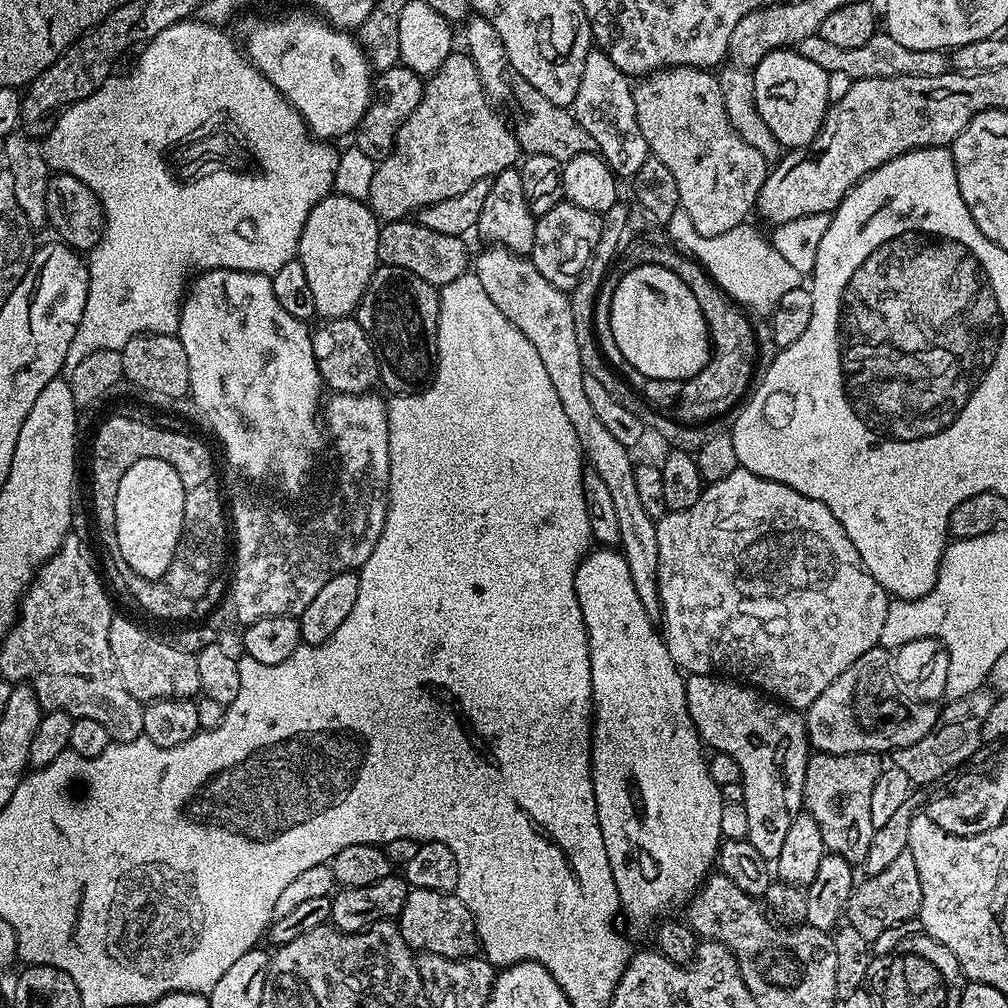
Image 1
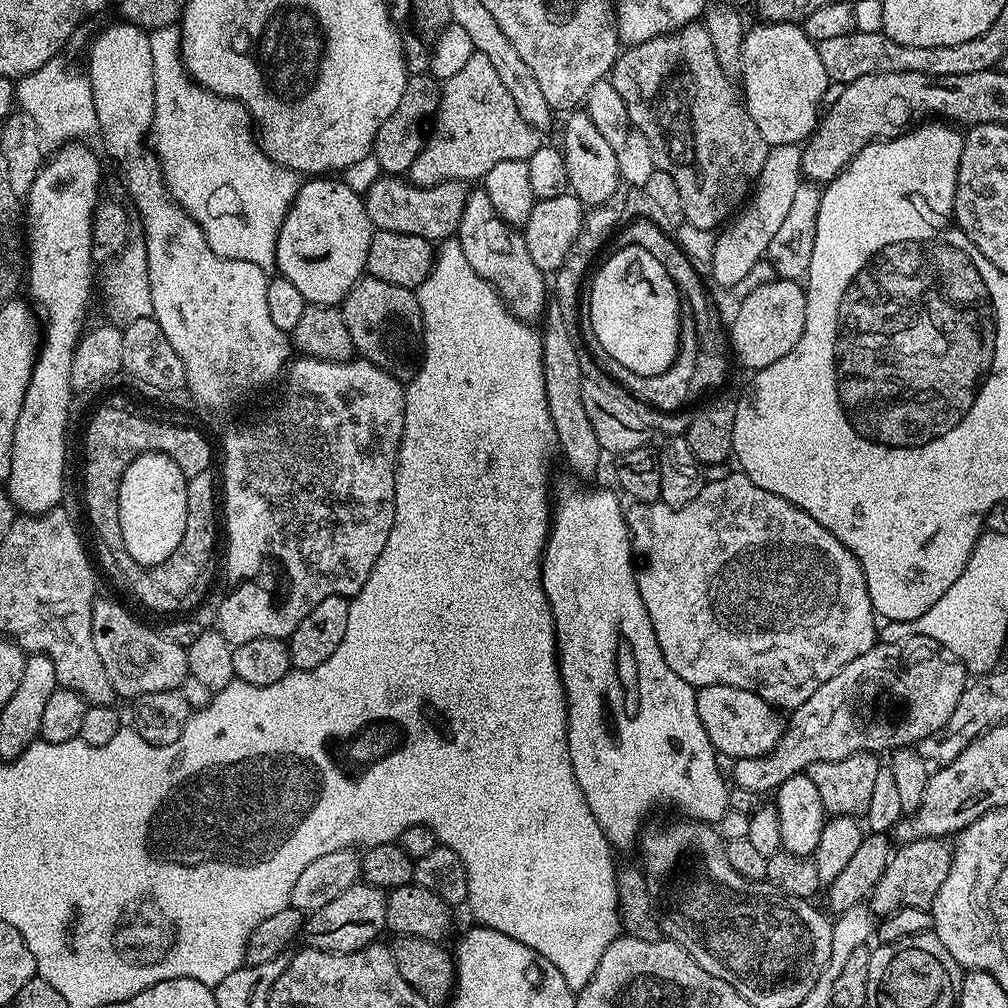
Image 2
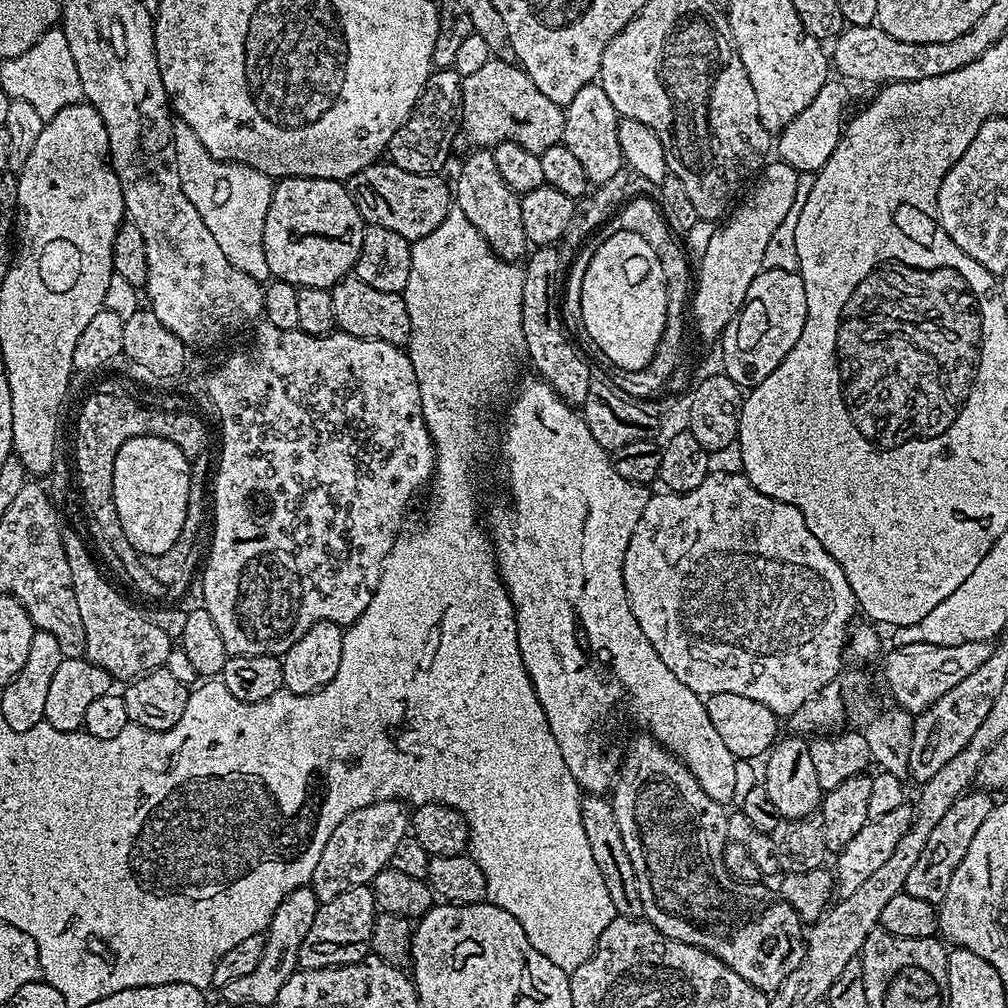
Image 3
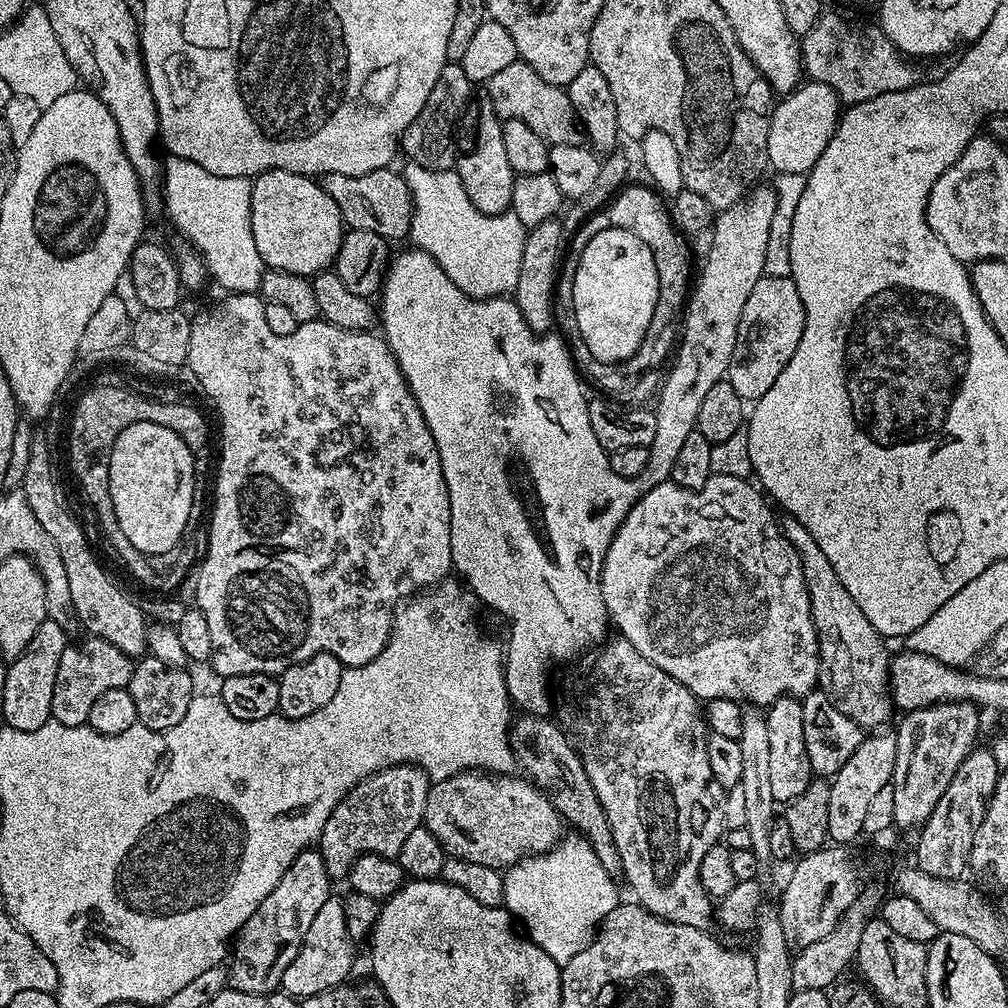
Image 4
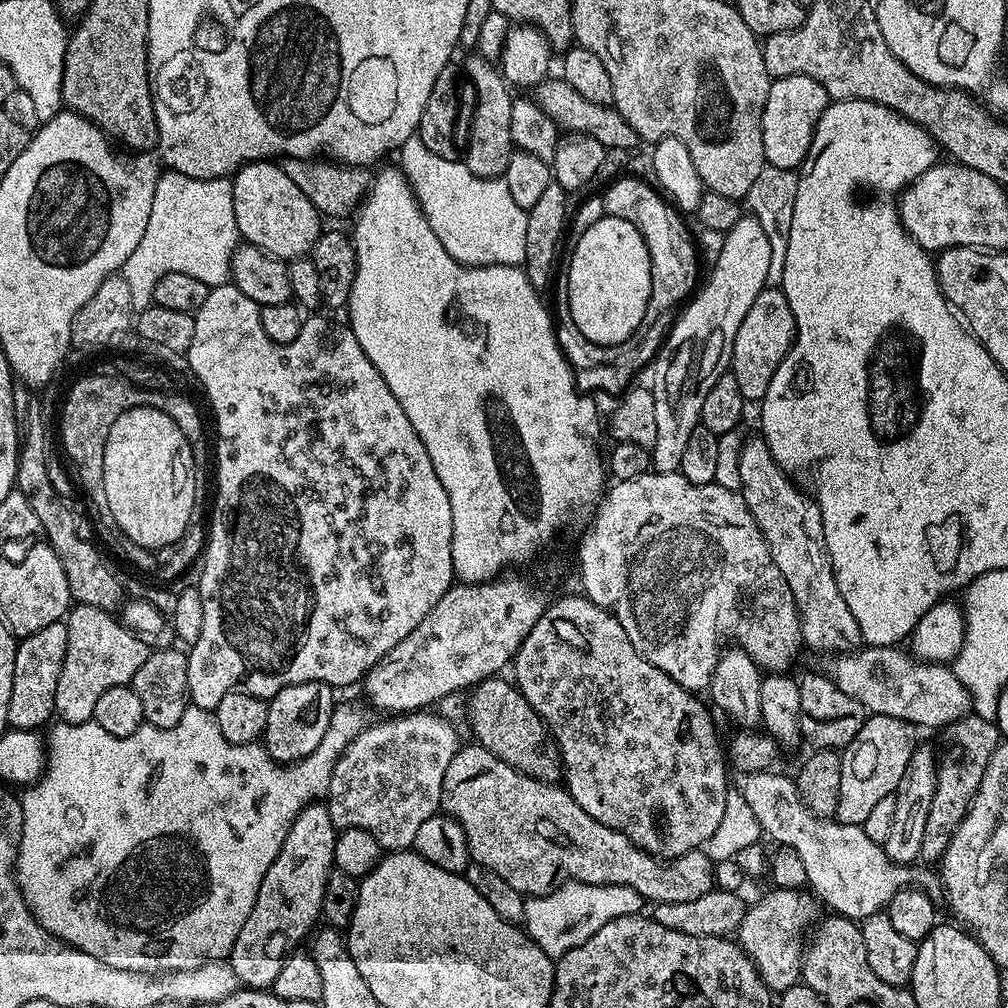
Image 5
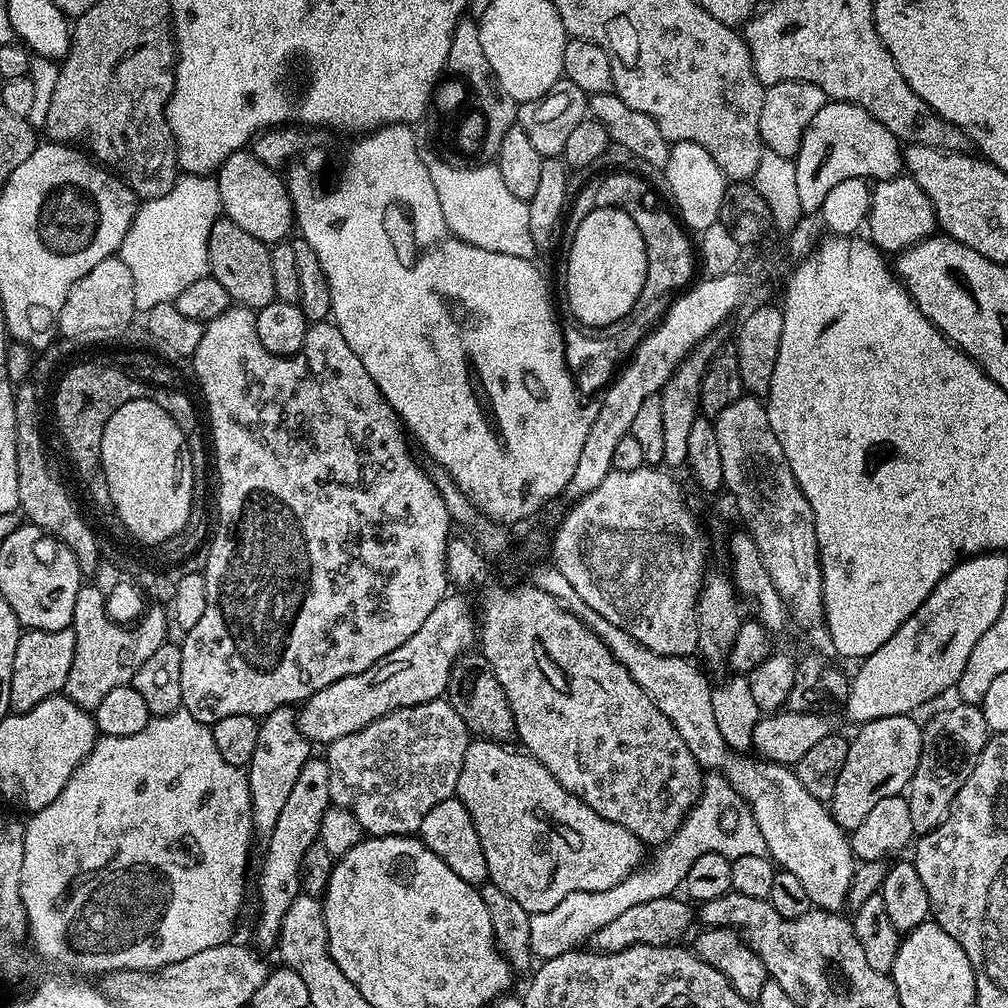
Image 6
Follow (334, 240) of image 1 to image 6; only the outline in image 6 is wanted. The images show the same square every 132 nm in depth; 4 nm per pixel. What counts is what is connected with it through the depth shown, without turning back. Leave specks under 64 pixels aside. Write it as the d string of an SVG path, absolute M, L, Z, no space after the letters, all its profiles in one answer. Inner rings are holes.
M248 150L230 154L226 162L222 162L214 179L220 195L220 206L223 215L233 220L246 234L254 234L269 246L289 239L288 231L293 231L294 217L292 199L288 193L285 177L275 168L267 168L259 156Z

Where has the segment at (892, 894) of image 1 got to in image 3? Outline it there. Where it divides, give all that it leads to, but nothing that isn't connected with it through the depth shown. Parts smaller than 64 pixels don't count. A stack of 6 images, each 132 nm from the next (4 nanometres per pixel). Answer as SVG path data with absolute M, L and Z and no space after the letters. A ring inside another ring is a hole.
M969 790L959 796L942 814L942 822L930 830L930 838L926 838L928 847L914 862L904 883L904 891L914 894L914 898L922 898L922 902L930 902L939 906L942 898L946 898L946 889L950 886L950 878L954 878L954 870L958 870L958 862L966 858L966 850L970 850L970 842L974 842L974 834L978 834L978 826L990 818L994 807L994 800L991 800L989 793L984 790Z

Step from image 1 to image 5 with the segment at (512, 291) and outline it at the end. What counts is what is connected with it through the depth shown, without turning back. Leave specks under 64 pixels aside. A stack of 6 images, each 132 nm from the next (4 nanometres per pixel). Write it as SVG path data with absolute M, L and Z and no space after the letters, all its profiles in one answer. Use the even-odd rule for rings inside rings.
M473 54L462 63L462 72L472 83L476 91L476 109L472 112L472 125L468 128L468 153L463 153L463 167L478 178L495 180L503 177L506 166L510 166L510 158L514 151L514 145L510 138L510 106L514 99L513 89L504 79L501 69L493 61L486 57Z

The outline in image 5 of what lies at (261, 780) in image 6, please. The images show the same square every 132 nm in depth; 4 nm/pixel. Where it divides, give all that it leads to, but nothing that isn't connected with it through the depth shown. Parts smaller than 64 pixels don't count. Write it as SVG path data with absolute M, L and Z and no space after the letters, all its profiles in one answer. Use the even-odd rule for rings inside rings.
M298 682L278 690L268 700L268 717L263 739L268 755L287 766L297 760L305 760L322 742L322 734L330 726L332 711L338 706L333 685L322 682Z

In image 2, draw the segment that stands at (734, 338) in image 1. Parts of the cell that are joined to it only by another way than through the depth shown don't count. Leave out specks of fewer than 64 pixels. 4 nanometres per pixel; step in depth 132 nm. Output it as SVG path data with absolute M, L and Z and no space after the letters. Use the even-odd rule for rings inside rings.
M631 220L624 225L614 237L616 248L626 246L642 246L642 250L650 250L662 266L666 266L666 274L676 284L681 297L686 301L686 312L692 315L692 328L696 331L694 347L698 350L698 358L694 358L693 393L708 392L711 388L720 388L728 376L728 360L730 361L730 336L726 324L720 321L712 300L708 297L708 288L700 277L701 269L693 264L690 257L680 248L675 239L665 229L659 228L653 220Z

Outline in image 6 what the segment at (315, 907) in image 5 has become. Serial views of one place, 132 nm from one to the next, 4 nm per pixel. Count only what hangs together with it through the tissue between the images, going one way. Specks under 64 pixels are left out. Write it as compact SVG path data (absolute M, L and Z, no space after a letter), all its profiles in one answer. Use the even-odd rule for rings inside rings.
M310 758L306 766L302 766L302 774L298 774L298 779L294 781L291 793L287 796L286 803L282 805L282 814L278 814L278 822L274 822L274 830L266 838L268 853L265 854L264 865L260 868L260 917L256 920L256 940L261 944L259 945L261 949L277 947L282 918L286 918L286 910L290 910L294 898L302 892L300 868L304 865L304 855L306 850L310 850L312 844L319 841L322 814L326 814L326 810L332 804L328 761L324 758L316 759Z

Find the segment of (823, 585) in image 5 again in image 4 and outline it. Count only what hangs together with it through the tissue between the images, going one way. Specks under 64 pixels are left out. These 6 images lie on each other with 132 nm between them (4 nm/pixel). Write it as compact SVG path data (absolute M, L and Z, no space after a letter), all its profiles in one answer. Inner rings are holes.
M791 518L783 521L784 536L794 546L802 562L802 574L806 578L806 586L810 594L812 621L816 627L816 637L820 643L820 678L819 687L859 728L880 730L894 713L894 705L888 686L888 666L890 651L885 637L881 636L874 626L870 626L870 618L858 610L858 602L850 598L846 586L838 582L838 574L834 574L834 566L826 554L822 554L818 542L810 538L810 530L802 526L800 520Z

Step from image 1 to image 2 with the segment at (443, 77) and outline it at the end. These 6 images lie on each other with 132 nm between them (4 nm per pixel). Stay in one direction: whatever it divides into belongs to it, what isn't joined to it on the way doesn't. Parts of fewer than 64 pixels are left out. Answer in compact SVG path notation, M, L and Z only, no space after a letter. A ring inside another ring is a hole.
M477 51L458 74L443 81L434 123L436 129L431 129L424 149L406 173L407 179L419 188L429 188L443 180L483 181L496 163L509 158L528 161L542 143L541 133L518 114L518 106L514 106L510 90L502 86L502 78L498 78L490 58Z

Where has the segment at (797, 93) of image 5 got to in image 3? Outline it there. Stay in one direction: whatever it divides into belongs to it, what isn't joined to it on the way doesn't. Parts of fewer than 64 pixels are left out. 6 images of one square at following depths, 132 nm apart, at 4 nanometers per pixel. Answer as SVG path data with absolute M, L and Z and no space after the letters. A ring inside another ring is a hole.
M830 78L823 84L817 97L783 129L776 138L779 159L798 172L817 172L837 148L846 122L846 106L850 102L849 85L838 78Z

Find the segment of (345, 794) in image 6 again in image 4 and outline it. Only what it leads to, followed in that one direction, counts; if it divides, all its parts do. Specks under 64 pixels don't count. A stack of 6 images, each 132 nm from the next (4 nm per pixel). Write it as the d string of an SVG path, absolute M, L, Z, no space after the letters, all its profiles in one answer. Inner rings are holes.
M396 764L393 768L383 768L382 771L366 777L361 784L355 784L340 799L338 806L334 806L330 818L326 818L326 826L318 841L320 857L326 862L326 870L333 881L343 881L350 866L362 854L399 857L402 845L406 843L406 837L424 823L429 787L428 776L414 764Z

